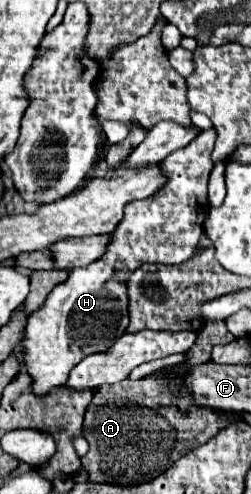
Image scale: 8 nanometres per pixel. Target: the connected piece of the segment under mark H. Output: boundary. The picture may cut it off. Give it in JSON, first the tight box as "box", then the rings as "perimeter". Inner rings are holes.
{"box":[22,127,214,397],"perimeter":[[[214,127],[202,131],[190,145],[170,153],[162,171],[168,175],[166,187],[154,197],[126,205],[124,219],[114,231],[114,239],[102,259],[88,267],[72,269],[62,285],[56,285],[44,305],[28,317],[22,339],[24,367],[32,379],[32,391],[46,397],[54,387],[62,387],[74,365],[90,353],[102,353],[114,345],[128,327],[126,283],[134,269],[144,263],[180,265],[188,261],[202,237],[202,223],[210,209],[208,177],[214,169],[210,149],[214,149]]]}

